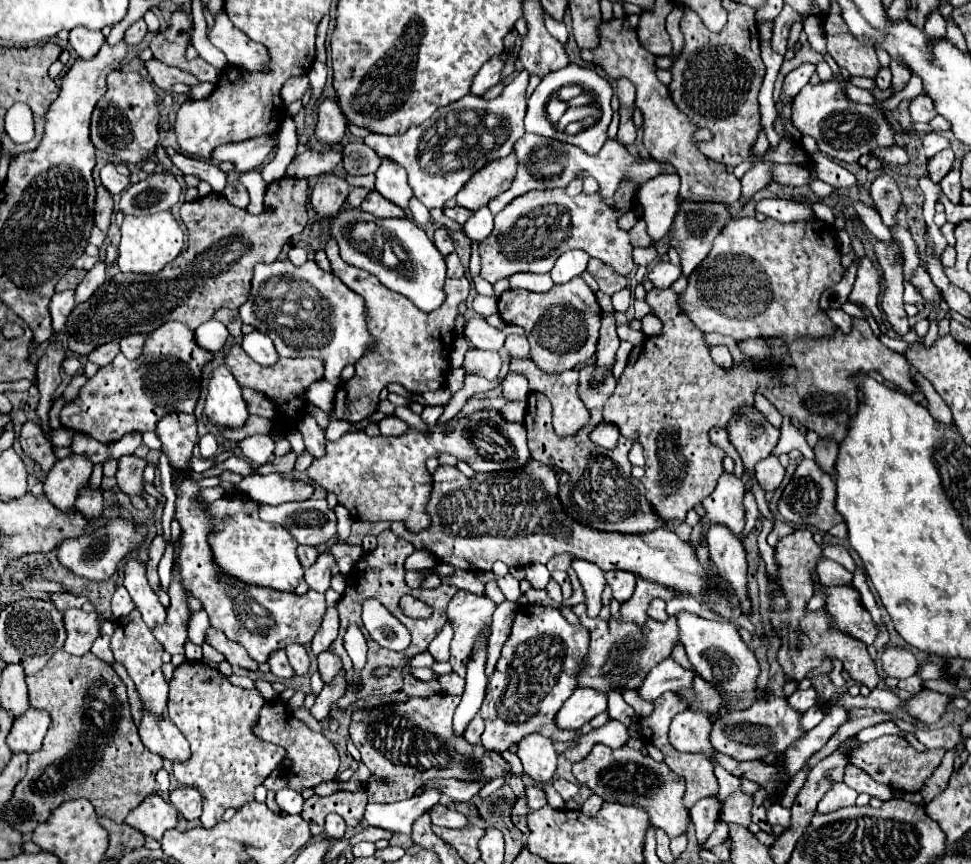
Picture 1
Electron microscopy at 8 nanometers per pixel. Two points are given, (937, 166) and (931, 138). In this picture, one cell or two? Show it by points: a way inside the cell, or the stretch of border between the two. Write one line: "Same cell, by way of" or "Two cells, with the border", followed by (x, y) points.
Two cells, with the border (928, 158), (932, 158), (934, 157), (934, 155), (940, 153), (940, 151), (944, 151), (944, 149), (950, 148)

